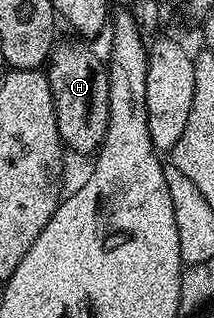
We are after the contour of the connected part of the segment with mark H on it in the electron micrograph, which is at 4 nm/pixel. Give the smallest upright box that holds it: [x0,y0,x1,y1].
[47,43,110,155]

